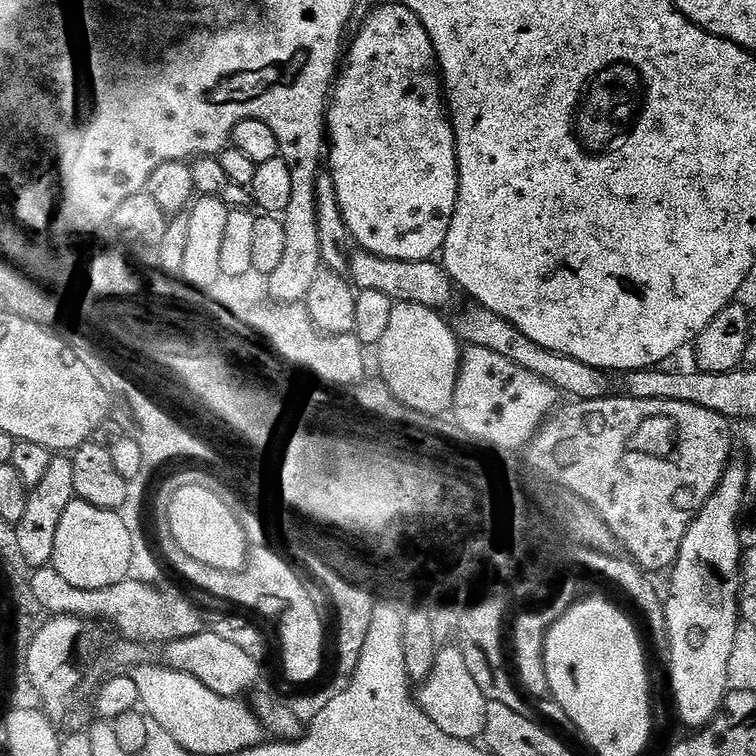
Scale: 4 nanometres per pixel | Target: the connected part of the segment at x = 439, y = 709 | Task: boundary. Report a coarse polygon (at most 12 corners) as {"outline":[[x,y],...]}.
{"outline":[[458,647],[437,651],[418,703],[450,738],[483,737],[489,701]]}

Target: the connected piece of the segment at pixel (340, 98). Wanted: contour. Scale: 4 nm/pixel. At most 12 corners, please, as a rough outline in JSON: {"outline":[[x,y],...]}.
{"outline":[[403,2],[347,45],[326,160],[363,251],[430,260],[460,189]]}

